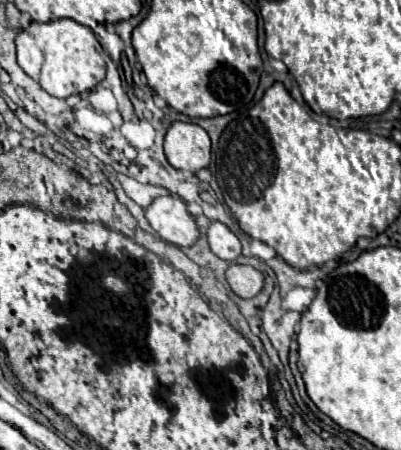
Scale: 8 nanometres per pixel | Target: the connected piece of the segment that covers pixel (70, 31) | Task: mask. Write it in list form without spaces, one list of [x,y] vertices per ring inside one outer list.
[[[62,18],[52,22],[32,22],[16,36],[18,66],[34,78],[50,96],[68,98],[92,90],[106,76],[108,54],[102,50],[96,34],[74,20]]]

